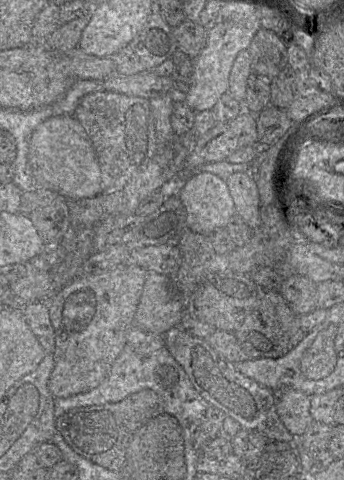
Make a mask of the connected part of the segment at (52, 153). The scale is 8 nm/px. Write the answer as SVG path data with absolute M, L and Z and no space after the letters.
M73 115L53 116L40 123L30 138L28 160L37 187L53 190L70 201L102 194L96 152Z

